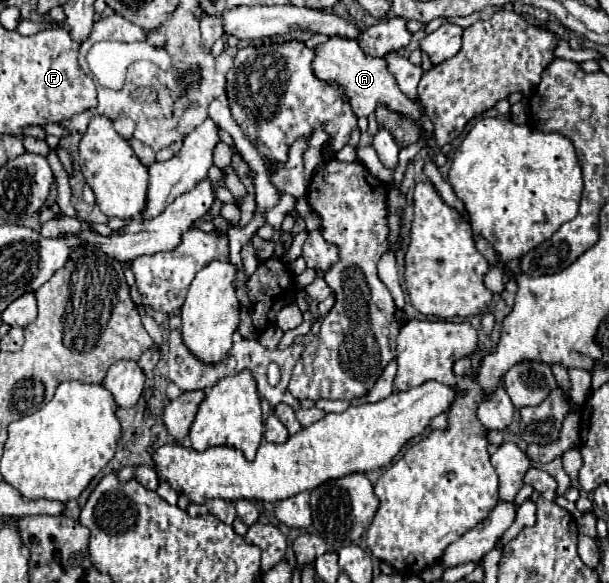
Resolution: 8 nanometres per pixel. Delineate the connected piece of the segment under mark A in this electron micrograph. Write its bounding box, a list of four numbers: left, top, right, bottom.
[313,38,419,124]

